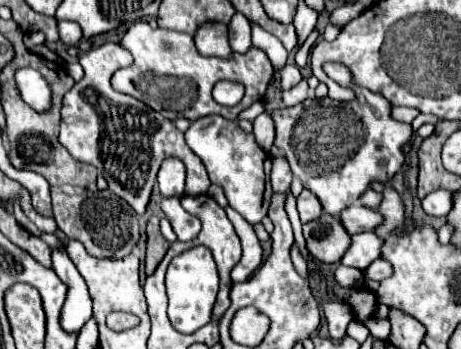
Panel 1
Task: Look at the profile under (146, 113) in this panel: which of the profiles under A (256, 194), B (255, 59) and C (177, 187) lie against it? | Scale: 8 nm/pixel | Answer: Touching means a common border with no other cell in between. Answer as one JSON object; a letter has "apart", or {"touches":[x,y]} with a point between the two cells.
{"A":{"touches":[198,158]},"B":{"touches":[130,94]},"C":{"touches":[182,163]}}

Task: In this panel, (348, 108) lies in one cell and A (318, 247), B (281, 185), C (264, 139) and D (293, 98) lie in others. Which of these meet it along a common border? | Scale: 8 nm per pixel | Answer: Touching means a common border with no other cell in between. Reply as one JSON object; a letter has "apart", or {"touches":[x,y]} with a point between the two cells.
{"A":{"touches":[330,213]},"B":{"touches":[285,158]},"C":{"touches":[274,128]},"D":{"touches":[298,102]}}

